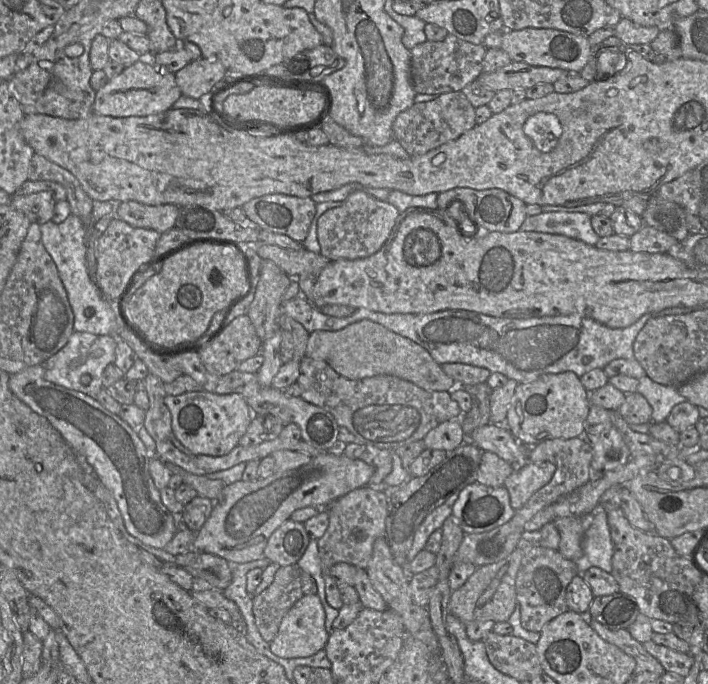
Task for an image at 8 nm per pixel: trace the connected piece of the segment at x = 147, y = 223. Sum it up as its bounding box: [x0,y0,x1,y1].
[116,201,179,234]

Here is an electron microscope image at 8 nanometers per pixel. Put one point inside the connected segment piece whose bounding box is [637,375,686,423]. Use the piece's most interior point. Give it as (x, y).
(662, 398)

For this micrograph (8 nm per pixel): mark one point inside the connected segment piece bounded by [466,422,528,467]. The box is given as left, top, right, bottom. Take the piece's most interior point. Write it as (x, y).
(496, 438)

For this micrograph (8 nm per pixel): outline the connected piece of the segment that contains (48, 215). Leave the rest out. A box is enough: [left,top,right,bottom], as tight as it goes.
[9,191,56,225]

